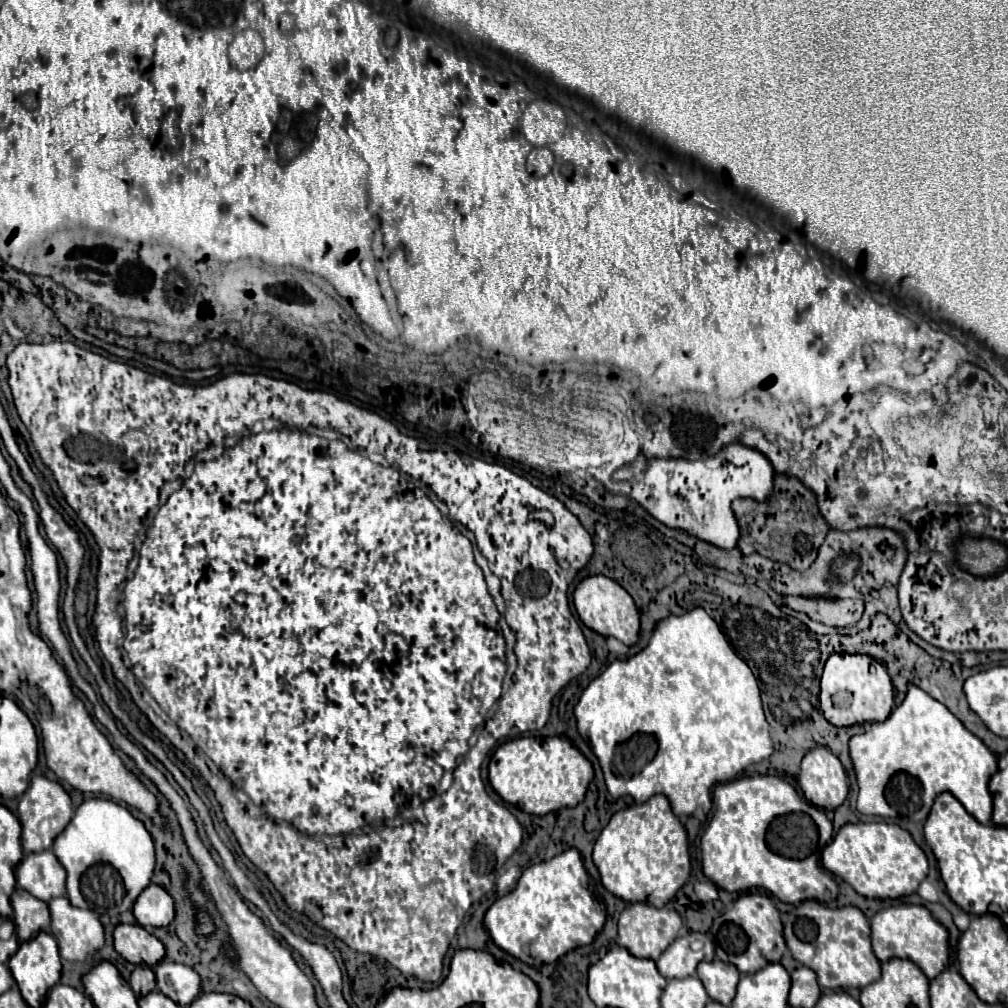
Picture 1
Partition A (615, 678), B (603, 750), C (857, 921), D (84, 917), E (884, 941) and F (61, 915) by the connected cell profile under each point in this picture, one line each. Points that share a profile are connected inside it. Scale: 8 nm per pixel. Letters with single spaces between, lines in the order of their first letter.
A B
C
D F
E

